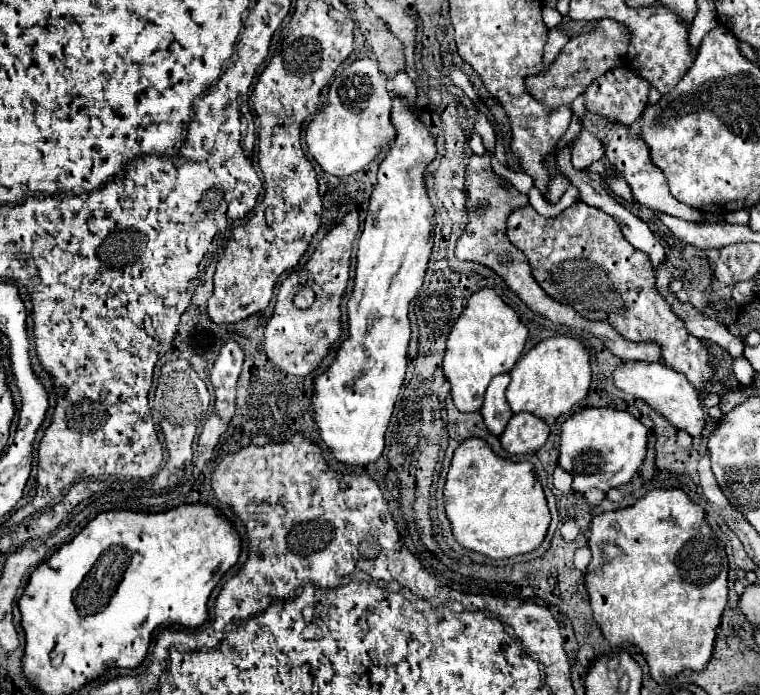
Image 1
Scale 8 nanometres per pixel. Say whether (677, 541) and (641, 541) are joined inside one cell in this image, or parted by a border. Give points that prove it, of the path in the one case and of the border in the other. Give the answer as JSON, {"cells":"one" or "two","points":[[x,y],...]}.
{"cells":"one","points":[[660,547]]}

